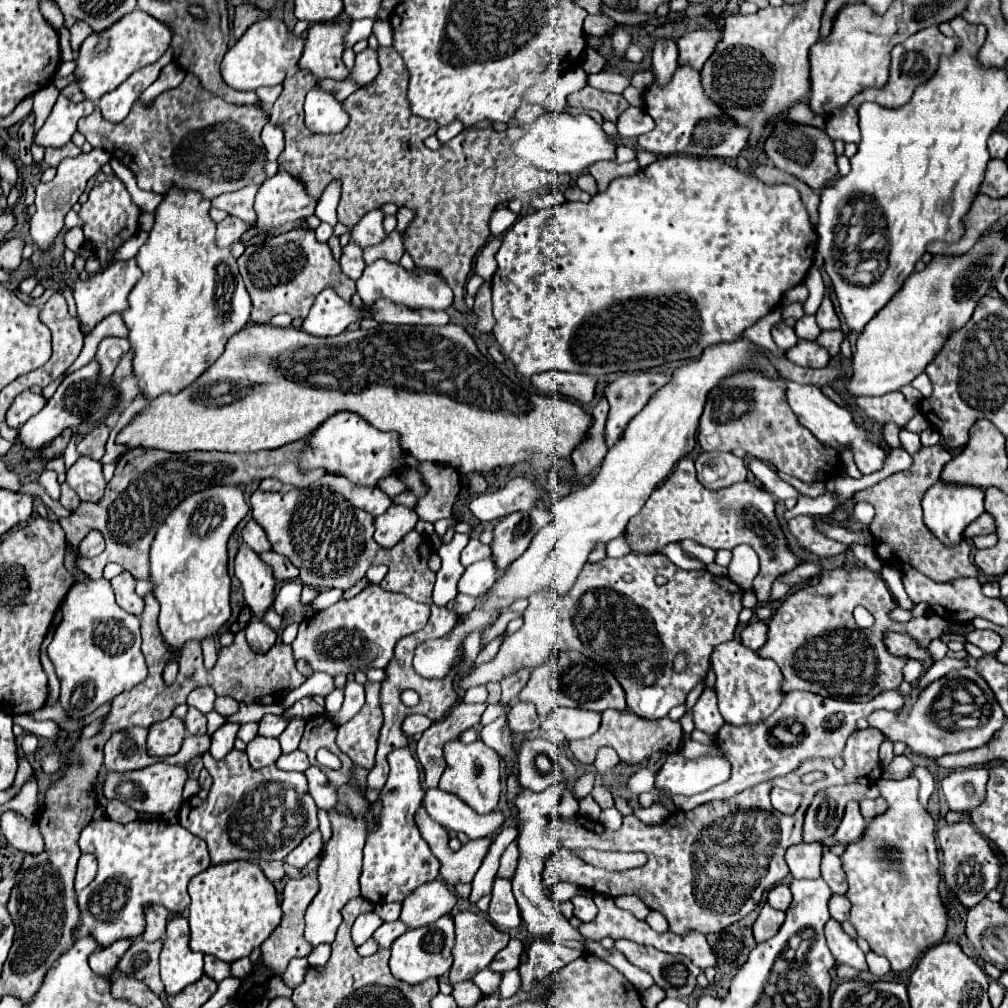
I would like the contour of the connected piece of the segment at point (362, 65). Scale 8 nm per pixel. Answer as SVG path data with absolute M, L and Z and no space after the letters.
M366 48L364 52L356 54L354 68L350 70L350 80L356 80L356 84L366 86L376 78L378 72L380 72L380 66L378 66L378 60L376 60L376 50Z

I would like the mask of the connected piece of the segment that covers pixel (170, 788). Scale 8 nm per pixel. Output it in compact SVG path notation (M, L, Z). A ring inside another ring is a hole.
M156 762L156 764L142 768L142 770L136 770L136 772L108 774L102 792L106 798L110 798L110 800L116 798L136 812L148 812L148 814L162 816L166 812L176 812L180 808L182 788L184 788L186 780L188 780L188 774L186 774L184 766L172 766L166 762Z

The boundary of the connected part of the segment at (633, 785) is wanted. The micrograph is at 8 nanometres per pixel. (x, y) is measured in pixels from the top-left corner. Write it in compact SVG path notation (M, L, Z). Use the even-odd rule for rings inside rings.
M640 768L634 776L630 776L626 780L626 788L634 794L650 792L654 788L654 772L650 772L648 768Z

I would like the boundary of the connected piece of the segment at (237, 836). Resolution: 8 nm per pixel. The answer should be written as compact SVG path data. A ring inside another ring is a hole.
M230 750L222 760L214 760L210 754L204 754L204 768L210 772L214 784L204 800L186 800L178 812L180 824L190 830L192 834L200 836L210 850L212 864L232 862L232 860L258 860L260 848L262 858L266 860L282 860L286 858L300 840L318 828L316 818L316 804L308 794L306 776L298 772L284 772L276 766L266 766L260 770L254 770L248 764L246 752L242 750ZM282 786L296 792L296 806L286 806L288 816L278 816L276 824L268 824L266 814L270 812L270 794L280 794ZM220 800L224 800L224 806L220 808Z

